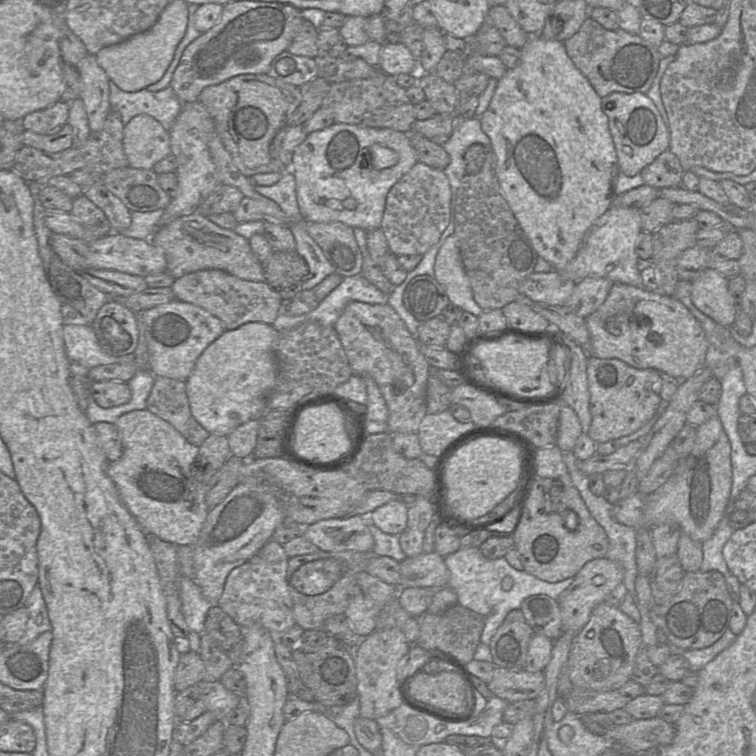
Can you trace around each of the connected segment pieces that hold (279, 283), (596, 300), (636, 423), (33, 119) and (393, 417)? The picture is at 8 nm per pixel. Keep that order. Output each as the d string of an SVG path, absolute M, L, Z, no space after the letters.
M296 250L273 251L262 264L265 282L280 294L283 301L289 301L302 291L309 267Z
M587 277L576 284L564 306L586 319L606 299L613 282L606 278Z
M588 356L587 378L591 414L588 435L596 443L634 433L654 417L661 403L659 372L654 369L637 369L619 359Z
M60 100L53 105L31 112L22 119L23 128L37 134L50 135L68 123L69 104Z
M350 302L334 324L354 374L369 376L377 383L388 407L388 432L417 433L427 414L426 391L430 365L420 351L418 340L409 332L404 321L388 303Z

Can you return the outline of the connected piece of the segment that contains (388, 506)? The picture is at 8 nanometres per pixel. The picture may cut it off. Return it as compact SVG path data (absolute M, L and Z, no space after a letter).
M401 499L393 500L376 508L367 518L383 532L400 535L407 526L408 507Z

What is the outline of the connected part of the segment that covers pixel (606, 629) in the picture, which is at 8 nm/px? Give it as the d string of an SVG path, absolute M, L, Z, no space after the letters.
M600 603L572 642L567 662L572 685L595 691L608 691L622 686L631 679L641 646L643 641L639 624L618 607Z

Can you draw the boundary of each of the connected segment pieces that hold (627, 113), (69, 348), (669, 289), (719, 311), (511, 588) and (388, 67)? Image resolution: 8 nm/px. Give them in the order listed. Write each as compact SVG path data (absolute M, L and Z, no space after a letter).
M613 92L602 99L602 109L609 120L609 130L616 149L618 166L626 176L635 176L669 149L670 135L660 112L645 94Z
M64 325L63 339L70 362L86 369L114 363L135 363L134 353L113 356L105 352L89 325Z
M695 218L671 221L652 233L653 254L651 265L662 275L663 284L656 293L673 296L679 276L676 269L677 259L686 249L696 245L699 230Z
M707 268L691 281L690 297L700 311L721 326L734 323L737 301L728 290L728 279L716 270Z
M480 547L460 548L444 559L450 571L448 586L456 592L458 603L482 615L485 619L481 643L484 643L487 647L489 647L492 637L507 614L513 609L519 609L526 598L544 594L557 600L574 579L567 578L555 583L540 580L524 570L515 569L505 557L494 560L485 558L480 551Z
M385 42L382 44L379 57L379 69L387 75L396 76L420 72L419 61L402 42Z

